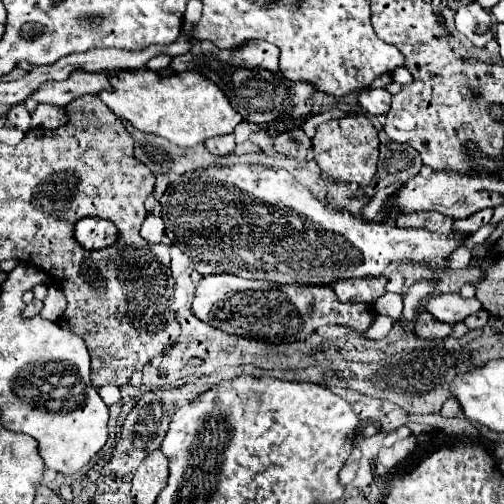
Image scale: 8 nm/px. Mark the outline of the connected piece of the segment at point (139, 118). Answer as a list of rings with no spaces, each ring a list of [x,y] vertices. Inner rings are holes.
[[[149,68],[119,70],[111,76],[111,92],[101,92],[99,98],[119,118],[129,120],[137,130],[159,134],[177,146],[195,146],[213,136],[231,134],[241,122],[241,116],[231,108],[225,94],[199,72],[183,72],[163,76]]]

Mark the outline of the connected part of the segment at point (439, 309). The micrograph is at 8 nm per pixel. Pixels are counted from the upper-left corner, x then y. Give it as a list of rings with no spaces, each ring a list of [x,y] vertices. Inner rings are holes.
[[[435,294],[427,302],[427,312],[431,312],[439,322],[447,324],[463,322],[481,308],[483,306],[477,298],[461,298],[461,294]]]

